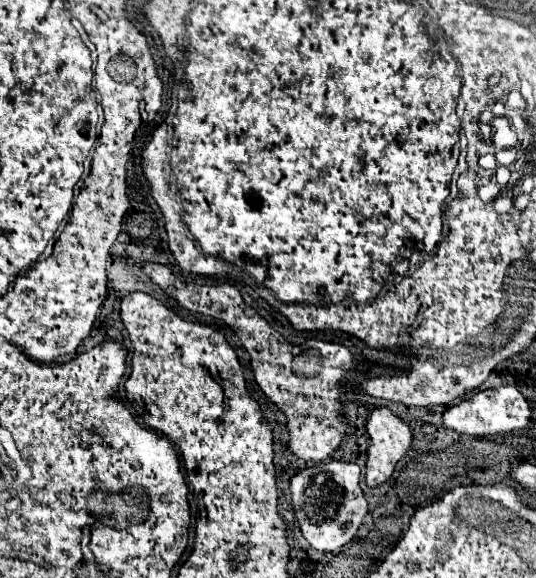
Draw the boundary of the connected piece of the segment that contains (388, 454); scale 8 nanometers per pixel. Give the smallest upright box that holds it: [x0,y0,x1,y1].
[364,408,412,486]

